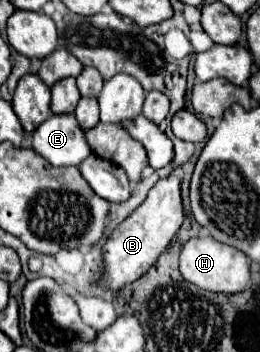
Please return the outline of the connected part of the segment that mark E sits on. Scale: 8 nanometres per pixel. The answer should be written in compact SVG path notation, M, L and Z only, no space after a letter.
M72 115L48 117L34 131L32 147L54 167L78 167L92 153L84 139L84 131L80 125L76 125L76 119Z

